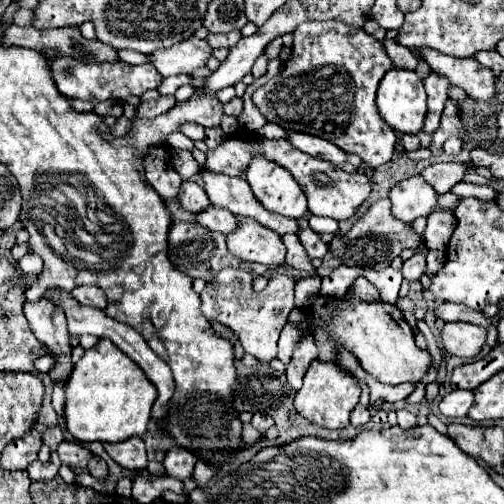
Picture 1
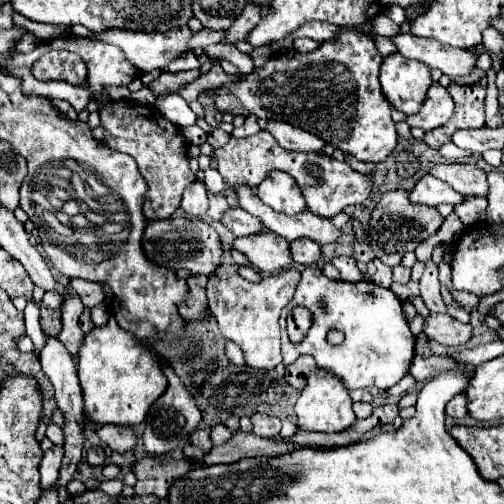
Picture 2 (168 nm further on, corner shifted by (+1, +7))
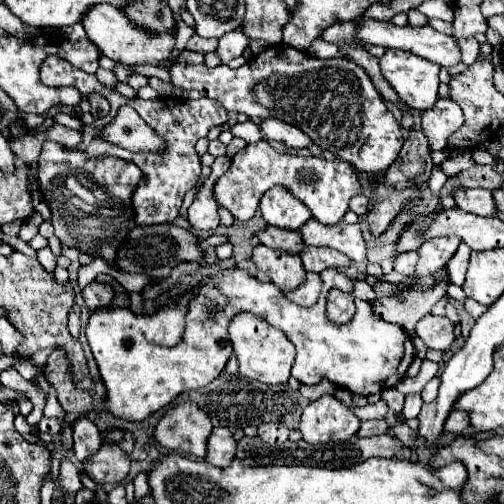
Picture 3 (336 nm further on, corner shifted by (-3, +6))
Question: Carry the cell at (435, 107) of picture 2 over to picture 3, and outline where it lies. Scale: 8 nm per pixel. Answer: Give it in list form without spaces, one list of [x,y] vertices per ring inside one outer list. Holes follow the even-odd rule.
[[[438,98],[432,108],[422,112],[422,132],[426,134],[432,150],[444,148],[448,136],[456,132],[462,122],[462,110],[450,98]]]

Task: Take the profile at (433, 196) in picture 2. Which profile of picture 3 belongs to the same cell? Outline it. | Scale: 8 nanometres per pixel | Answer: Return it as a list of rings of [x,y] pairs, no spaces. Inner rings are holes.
[[[466,188],[466,190],[454,190],[454,200],[458,204],[458,208],[466,210],[466,212],[474,212],[480,216],[492,216],[496,212],[494,206],[494,198],[490,194],[490,190],[486,188]]]

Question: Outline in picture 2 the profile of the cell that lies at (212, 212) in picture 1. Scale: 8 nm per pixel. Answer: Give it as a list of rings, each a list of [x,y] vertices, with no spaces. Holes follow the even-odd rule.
[[[230,209],[224,213],[222,223],[236,235],[236,237],[248,237],[248,235],[258,235],[264,233],[266,227],[262,225],[262,221],[254,215],[250,215],[244,209]]]

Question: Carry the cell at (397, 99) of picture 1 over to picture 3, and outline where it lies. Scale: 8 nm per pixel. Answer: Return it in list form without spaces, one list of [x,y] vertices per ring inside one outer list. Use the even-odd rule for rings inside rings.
[[[386,50],[386,54],[380,58],[380,68],[382,68],[384,78],[390,82],[390,86],[396,90],[396,94],[408,108],[422,112],[434,106],[434,102],[438,100],[438,84],[440,84],[438,64],[418,58],[414,54],[406,54],[404,50]]]

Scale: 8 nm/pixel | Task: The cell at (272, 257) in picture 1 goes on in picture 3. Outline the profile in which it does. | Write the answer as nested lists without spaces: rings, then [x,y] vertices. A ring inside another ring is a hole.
[[[258,244],[252,248],[252,262],[260,272],[268,274],[280,290],[294,290],[306,280],[306,270],[298,254],[286,254],[286,250]]]

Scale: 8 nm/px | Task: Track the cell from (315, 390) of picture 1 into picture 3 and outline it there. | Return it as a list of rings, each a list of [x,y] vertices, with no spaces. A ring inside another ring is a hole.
[[[324,394],[318,400],[310,402],[304,408],[300,422],[302,438],[310,444],[348,440],[358,432],[358,428],[358,416],[332,394]]]

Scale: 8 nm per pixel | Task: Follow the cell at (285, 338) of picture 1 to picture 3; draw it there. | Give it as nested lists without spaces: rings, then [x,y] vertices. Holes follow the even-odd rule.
[[[238,268],[218,272],[216,276],[204,280],[208,282],[208,288],[200,290],[196,296],[196,300],[204,300],[204,330],[198,332],[200,336],[190,336],[186,324],[182,342],[176,346],[164,346],[164,340],[158,338],[158,332],[162,330],[150,330],[148,316],[136,316],[128,308],[92,312],[86,338],[106,388],[106,410],[116,418],[138,422],[168,406],[180,392],[210,384],[224,370],[224,364],[232,354],[226,328],[230,318],[240,310],[258,314],[288,336],[288,340],[296,346],[292,376],[302,384],[316,384],[324,376],[362,396],[394,388],[414,360],[410,336],[406,336],[402,326],[376,318],[372,304],[360,298],[354,300],[356,314],[348,324],[338,326],[330,322],[324,316],[324,298],[328,290],[338,288],[352,292],[352,284],[336,268],[326,268],[319,275],[322,278],[320,300],[312,308],[302,308],[288,302],[272,282],[262,282]]]

